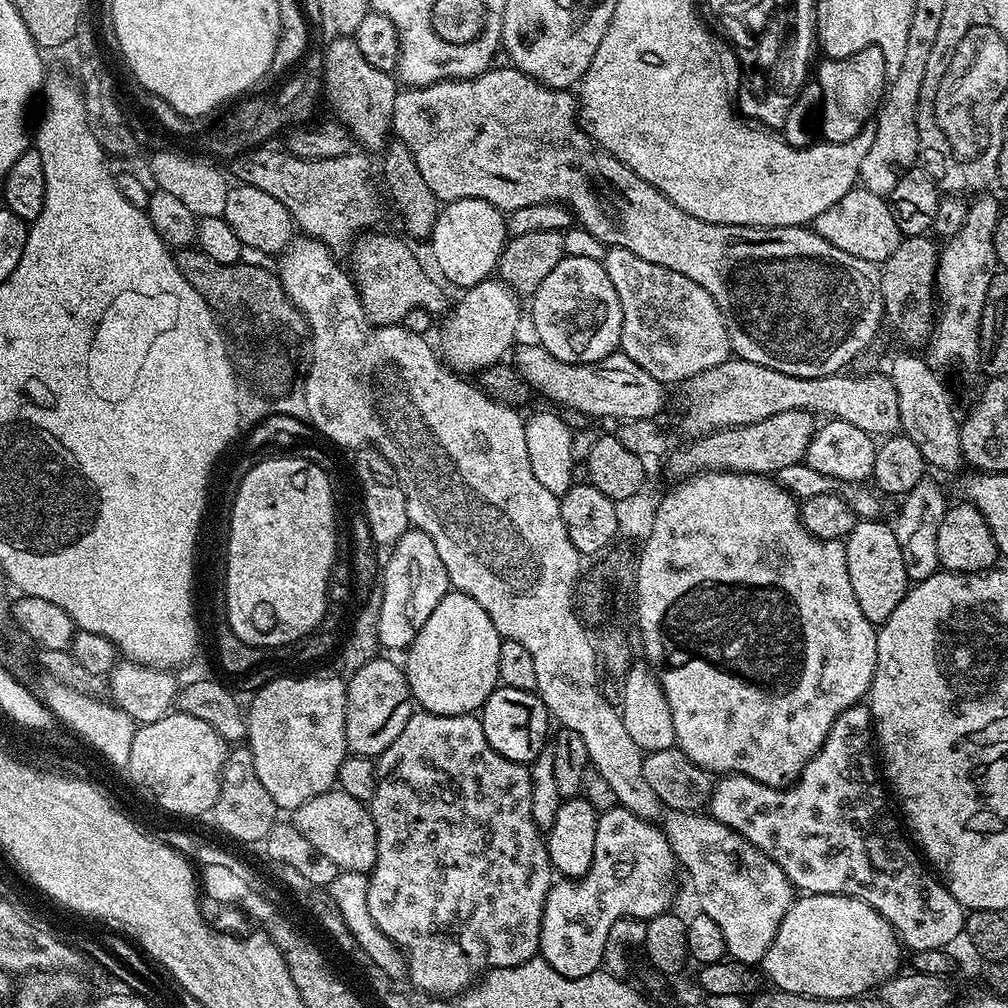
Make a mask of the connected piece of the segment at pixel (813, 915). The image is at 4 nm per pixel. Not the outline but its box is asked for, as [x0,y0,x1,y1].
[762,894,902,999]

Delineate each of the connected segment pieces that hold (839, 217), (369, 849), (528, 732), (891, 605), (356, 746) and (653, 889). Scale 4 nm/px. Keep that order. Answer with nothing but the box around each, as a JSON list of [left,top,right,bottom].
[[813,186,904,264],[290,790,378,874],[478,686,549,765],[843,519,910,626],[346,658,414,758],[539,806,678,978]]

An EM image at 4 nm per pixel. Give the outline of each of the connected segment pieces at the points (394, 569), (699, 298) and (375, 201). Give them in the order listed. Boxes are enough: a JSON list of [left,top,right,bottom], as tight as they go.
[[378,527,450,650],[602,248,732,386],[231,146,380,250]]

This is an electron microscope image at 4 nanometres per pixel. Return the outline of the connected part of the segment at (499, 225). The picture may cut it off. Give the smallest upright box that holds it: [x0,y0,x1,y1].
[430,198,509,290]

